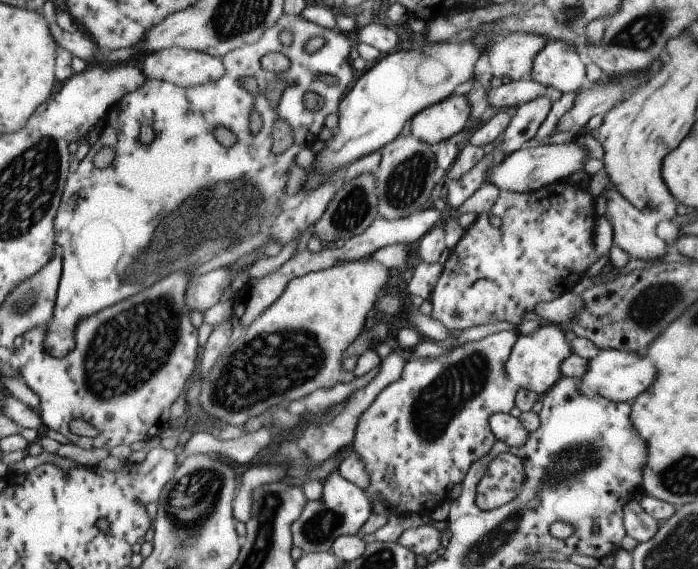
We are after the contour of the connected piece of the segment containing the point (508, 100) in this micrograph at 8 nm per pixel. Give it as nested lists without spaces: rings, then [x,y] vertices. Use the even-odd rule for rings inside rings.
[[[524,78],[516,81],[506,82],[500,87],[491,87],[488,91],[488,102],[494,108],[506,110],[510,106],[519,107],[525,102],[547,96],[548,86],[538,84],[532,78]]]

